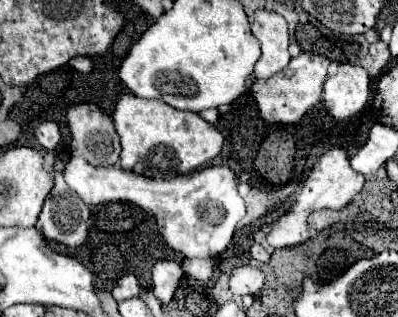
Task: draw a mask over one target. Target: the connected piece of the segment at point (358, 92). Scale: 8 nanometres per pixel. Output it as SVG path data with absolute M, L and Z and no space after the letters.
M339 64L337 74L323 86L325 108L335 120L349 120L361 114L369 98L369 74L357 64Z

